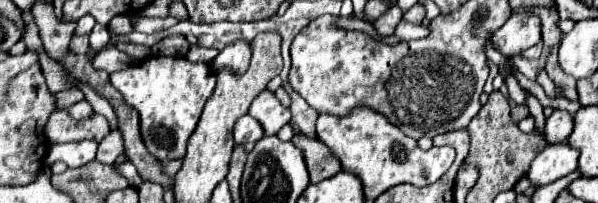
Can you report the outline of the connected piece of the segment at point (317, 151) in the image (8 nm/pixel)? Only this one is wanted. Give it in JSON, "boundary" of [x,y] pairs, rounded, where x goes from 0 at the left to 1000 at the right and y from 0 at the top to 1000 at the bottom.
{"boundary":[[[507,665],[507,675],[493,675],[490,704],[510,764],[510,803],[513,803],[520,901],[533,901],[533,892],[550,882],[570,842],[564,773],[557,773],[557,754],[547,734],[547,714],[537,704],[533,685],[517,685]]]}

